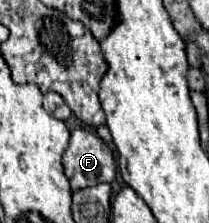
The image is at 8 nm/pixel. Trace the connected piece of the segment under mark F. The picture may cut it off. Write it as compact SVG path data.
M79 127L71 133L69 147L63 153L63 169L71 191L111 183L115 179L113 151L93 129Z

